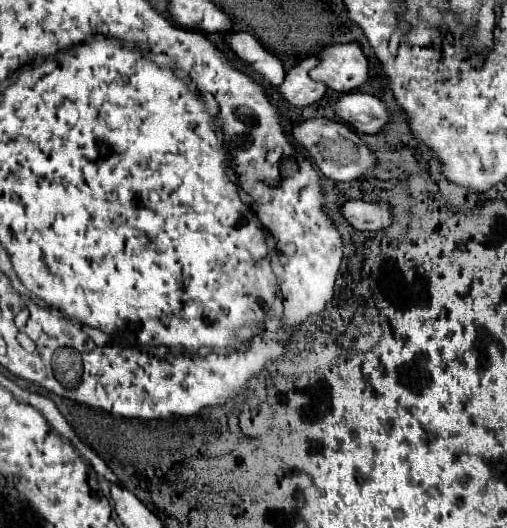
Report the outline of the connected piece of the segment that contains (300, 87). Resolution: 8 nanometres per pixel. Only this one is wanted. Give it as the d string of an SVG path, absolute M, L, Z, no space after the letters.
M306 56L304 60L300 60L294 68L290 68L286 72L284 82L278 86L278 94L282 96L284 102L288 102L290 106L296 106L296 108L304 108L304 106L318 102L324 96L326 84L314 82L308 76L310 68L316 64L318 64L318 60L314 56Z

